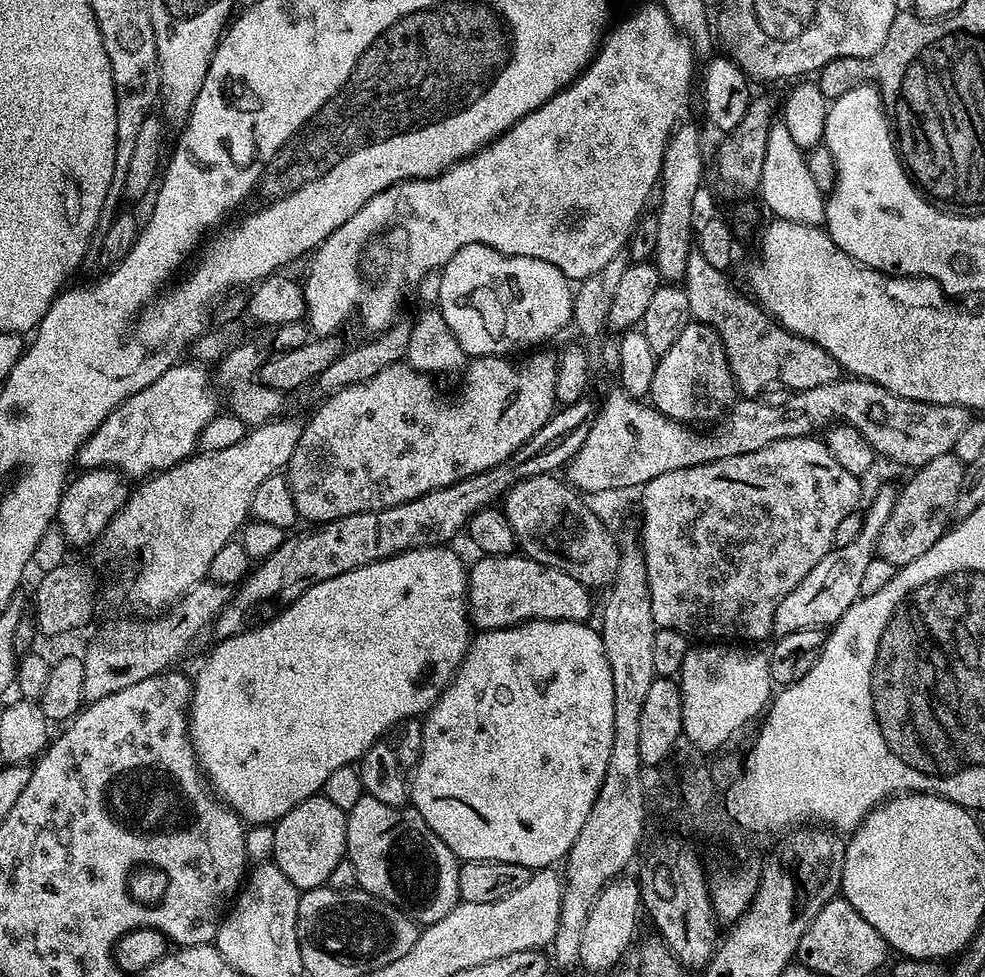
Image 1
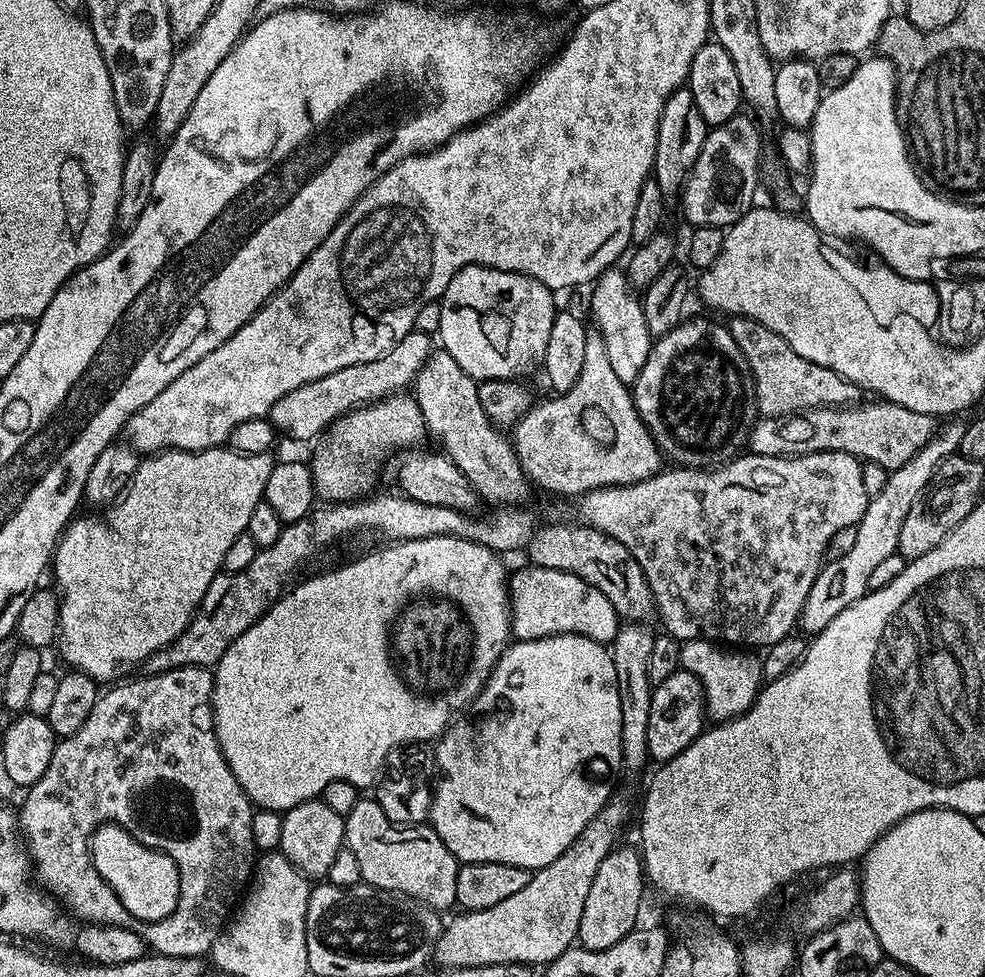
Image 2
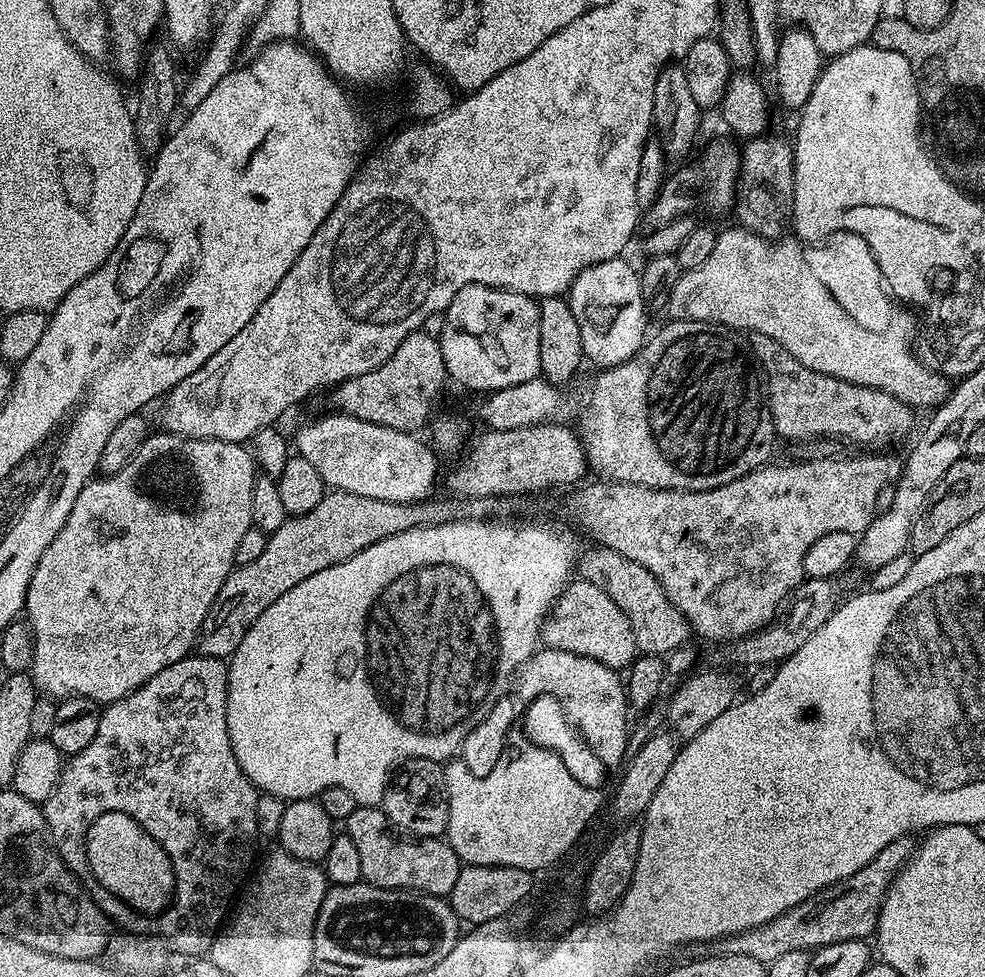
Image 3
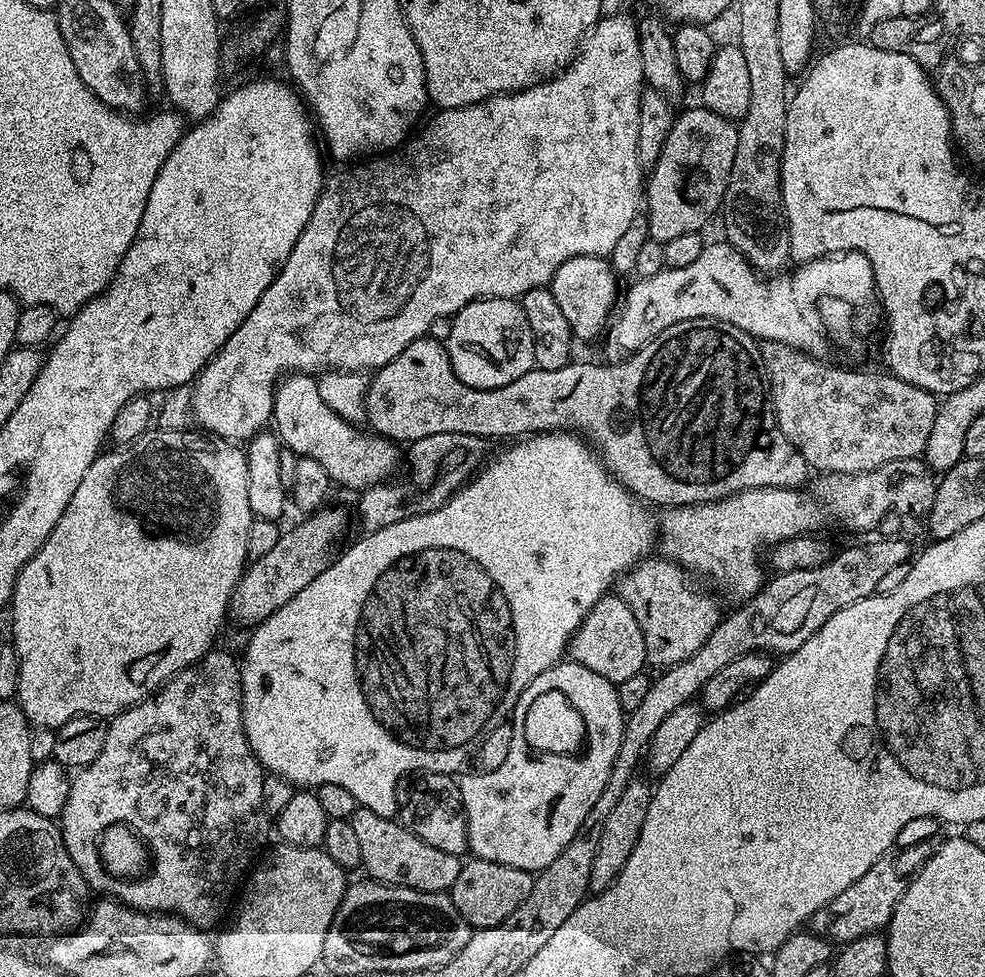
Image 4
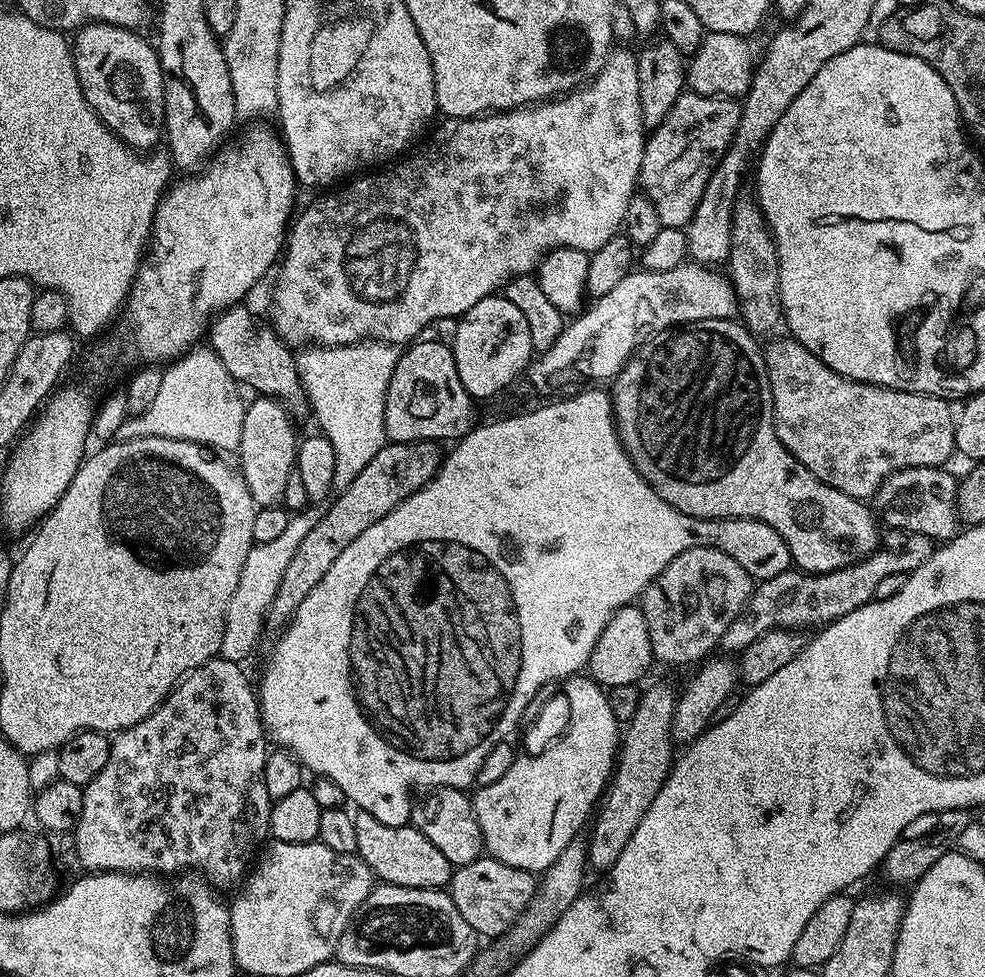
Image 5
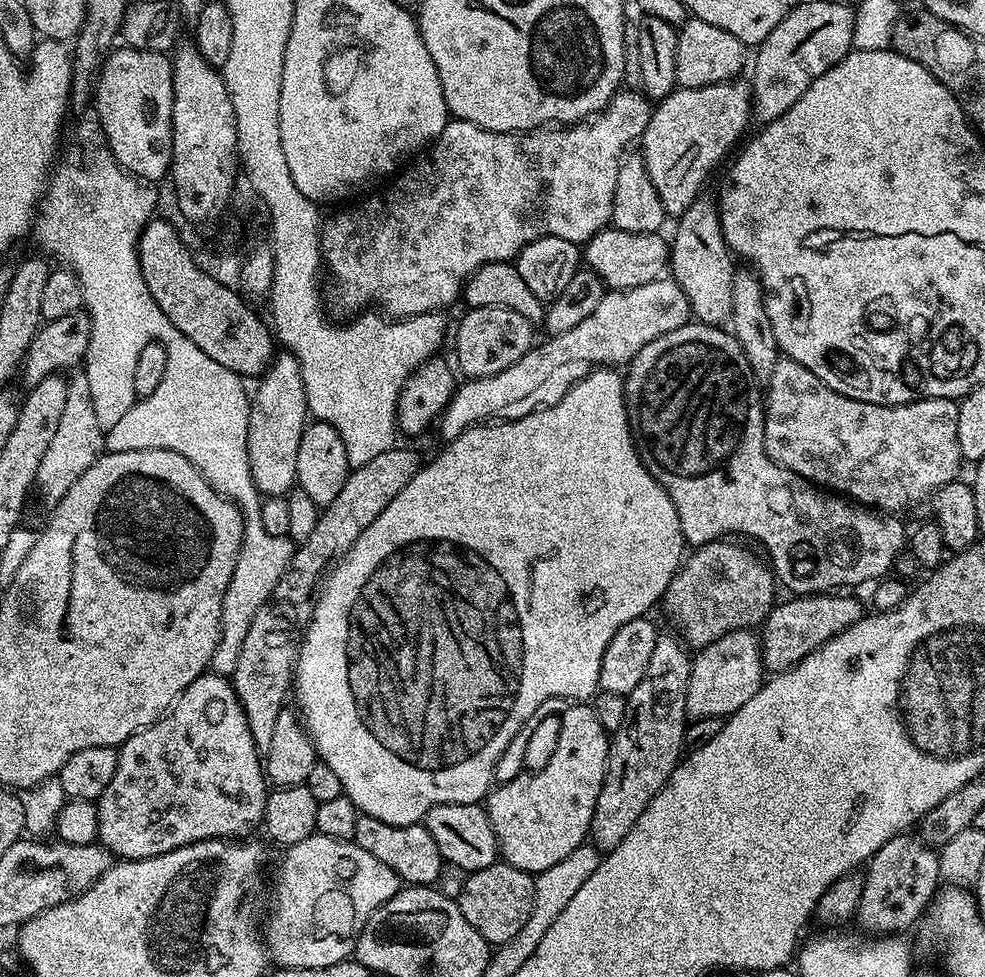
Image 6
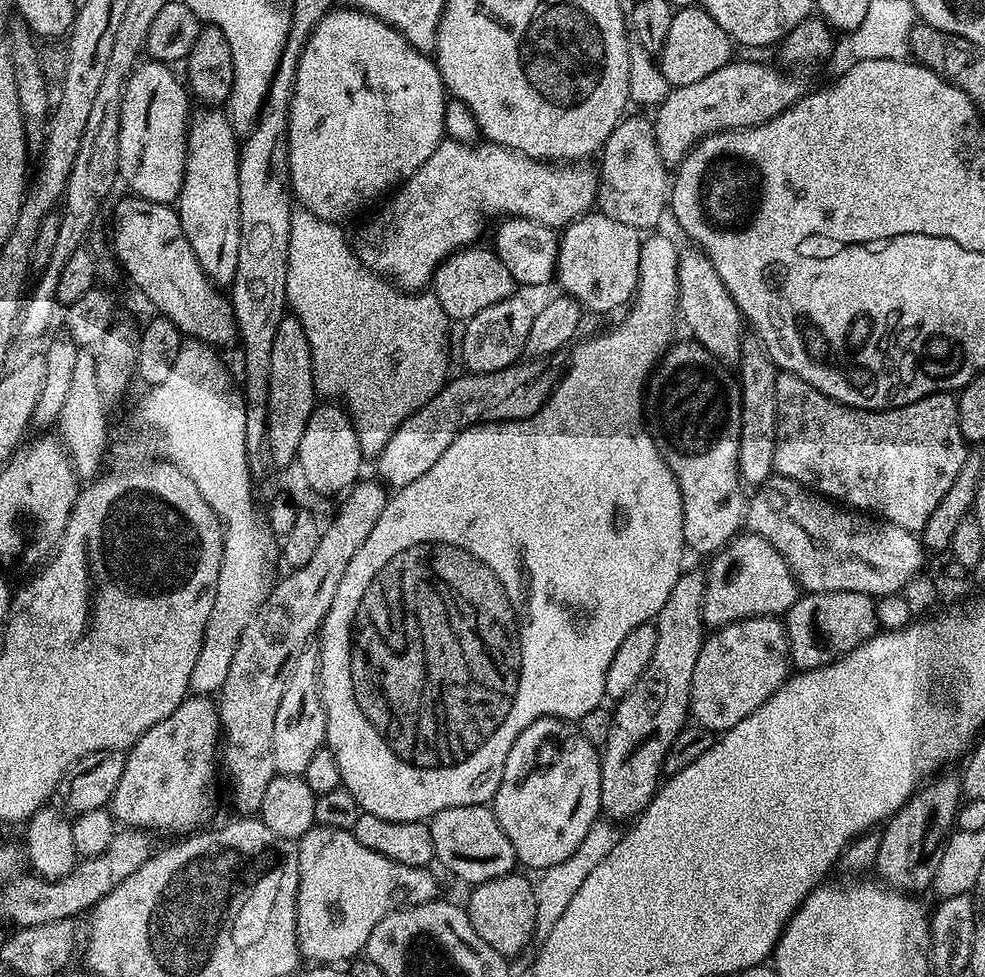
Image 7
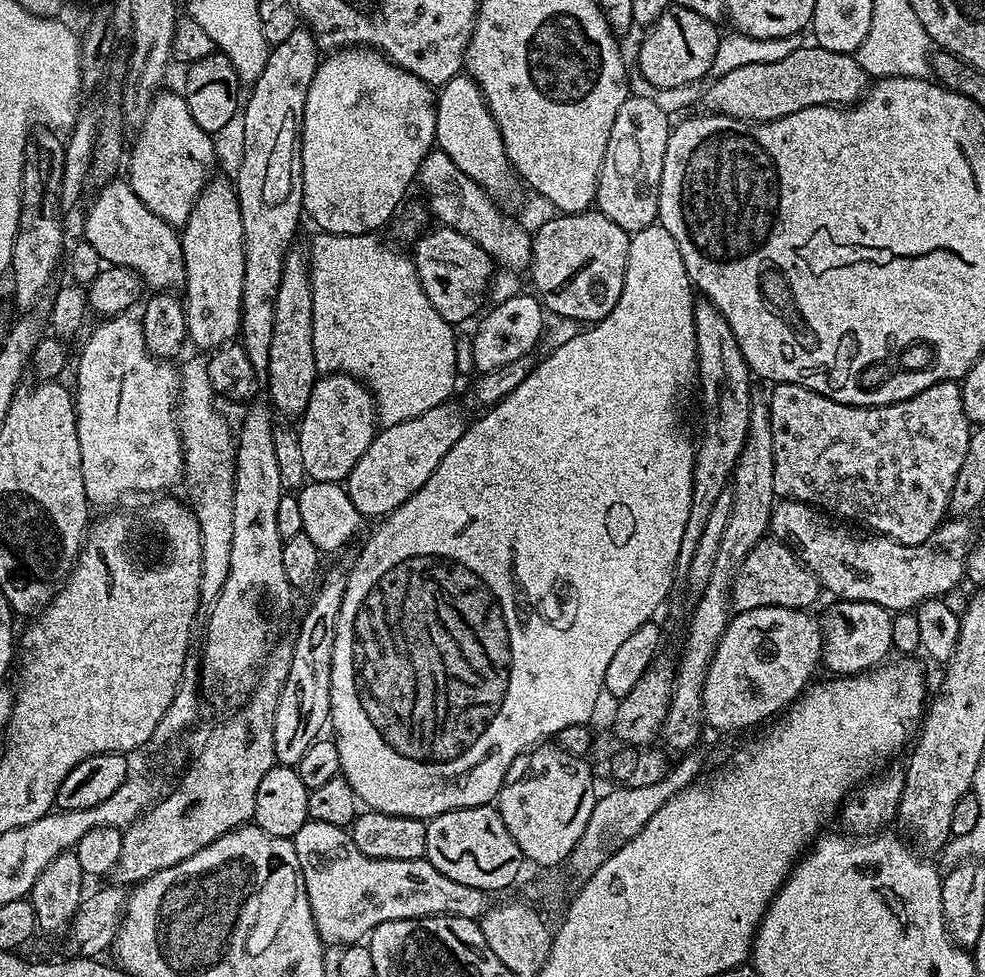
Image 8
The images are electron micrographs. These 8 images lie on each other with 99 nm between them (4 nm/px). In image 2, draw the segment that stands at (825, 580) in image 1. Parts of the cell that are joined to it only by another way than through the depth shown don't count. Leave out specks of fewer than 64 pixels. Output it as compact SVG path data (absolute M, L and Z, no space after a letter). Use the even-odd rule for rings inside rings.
M956 422L941 423L930 438L930 442L926 442L926 446L922 446L922 450L918 450L918 454L910 458L910 462L889 471L886 486L880 494L869 499L860 523L855 527L854 550L842 554L842 558L825 563L814 586L810 586L810 594L802 606L798 621L801 633L821 632L826 626L830 626L830 622L834 622L834 618L838 618L838 614L842 614L842 610L846 610L846 606L868 595L871 572L885 558L890 558L890 554L898 551L898 534L902 534L902 522L906 522L906 514L910 514L910 506L914 506L914 502L918 502L924 495L938 466L942 466L946 458L957 455L960 451L964 424L952 423Z

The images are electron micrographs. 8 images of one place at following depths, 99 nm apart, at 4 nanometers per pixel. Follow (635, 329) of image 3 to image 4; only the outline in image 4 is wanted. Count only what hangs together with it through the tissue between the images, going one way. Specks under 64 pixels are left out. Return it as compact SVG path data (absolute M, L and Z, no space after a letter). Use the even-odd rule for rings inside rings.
M579 256L558 266L550 287L554 302L558 302L566 322L570 322L570 330L577 341L592 340L607 329L618 304L616 280L617 273L612 271L611 263L603 256Z

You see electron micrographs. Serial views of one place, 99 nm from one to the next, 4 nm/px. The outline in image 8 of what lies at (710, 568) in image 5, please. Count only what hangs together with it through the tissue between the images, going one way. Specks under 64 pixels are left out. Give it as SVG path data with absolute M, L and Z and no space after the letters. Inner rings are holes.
M775 538L760 540L732 579L732 607L736 612L762 606L808 610L819 596L822 596L822 589L814 573L796 557L796 553L784 541Z

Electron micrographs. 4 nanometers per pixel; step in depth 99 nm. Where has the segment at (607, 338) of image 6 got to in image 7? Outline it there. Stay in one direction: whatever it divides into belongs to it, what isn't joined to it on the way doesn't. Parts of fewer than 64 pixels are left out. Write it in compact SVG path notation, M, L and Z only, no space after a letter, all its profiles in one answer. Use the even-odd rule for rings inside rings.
M517 362L511 364L509 368L493 372L453 375L445 383L444 388L438 390L438 394L430 398L430 402L426 402L426 406L410 414L410 418L406 418L402 426L394 430L390 442L386 442L379 456L375 457L374 464L377 472L375 475L392 490L410 486L414 478L422 478L422 474L426 474L426 470L430 470L430 466L434 466L434 462L442 458L446 446L450 446L450 442L454 442L458 434L462 434L473 424L483 421L487 417L484 415L494 411L495 408L502 407L512 395L522 391L539 374L540 368L536 364L539 363Z

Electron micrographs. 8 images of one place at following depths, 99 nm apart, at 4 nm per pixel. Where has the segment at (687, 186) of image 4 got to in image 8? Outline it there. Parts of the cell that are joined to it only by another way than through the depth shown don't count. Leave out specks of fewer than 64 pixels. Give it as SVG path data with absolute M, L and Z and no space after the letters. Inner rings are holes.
M803 46L794 50L786 58L778 62L758 62L757 65L741 66L736 70L730 70L712 80L713 84L703 89L702 104L712 114L729 116L735 120L747 120L749 122L763 122L777 120L786 114L794 114L798 110L806 110L810 106L851 106L868 91L870 78L858 66L855 55L835 53L834 50L826 50L817 46Z

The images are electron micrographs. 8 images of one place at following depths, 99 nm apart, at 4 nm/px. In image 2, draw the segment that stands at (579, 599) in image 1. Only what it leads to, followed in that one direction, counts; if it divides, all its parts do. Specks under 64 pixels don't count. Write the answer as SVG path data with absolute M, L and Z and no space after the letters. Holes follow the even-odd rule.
M527 566L510 576L511 635L516 640L537 640L560 634L585 636L605 646L611 645L622 627L620 616L610 606L610 598L602 590L594 590L590 582L582 582L569 572L553 568Z

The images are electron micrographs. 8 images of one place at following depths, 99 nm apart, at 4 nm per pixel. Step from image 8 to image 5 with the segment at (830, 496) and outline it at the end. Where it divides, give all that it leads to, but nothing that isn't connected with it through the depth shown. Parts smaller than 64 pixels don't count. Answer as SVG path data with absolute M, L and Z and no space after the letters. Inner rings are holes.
M777 335L763 345L764 365L770 382L772 395L772 419L776 422L776 433L782 446L814 478L842 490L857 500L867 501L875 497L886 478L898 470L907 468L939 468L947 465L956 452L954 442L954 408L942 396L927 396L917 392L903 392L897 388L883 388L877 384L859 384L842 374L830 370L806 346L792 339L791 335Z

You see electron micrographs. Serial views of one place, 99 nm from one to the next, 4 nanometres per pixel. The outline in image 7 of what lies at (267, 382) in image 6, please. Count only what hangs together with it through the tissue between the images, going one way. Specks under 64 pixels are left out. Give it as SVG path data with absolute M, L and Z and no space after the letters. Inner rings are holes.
M285 314L282 322L278 322L278 331L274 333L274 347L270 350L270 382L268 383L268 438L267 455L272 455L276 466L293 463L298 454L298 446L302 442L302 434L306 434L306 422L310 422L310 414L318 407L318 393L314 386L312 373L312 355L310 342L306 338L306 330L299 318Z

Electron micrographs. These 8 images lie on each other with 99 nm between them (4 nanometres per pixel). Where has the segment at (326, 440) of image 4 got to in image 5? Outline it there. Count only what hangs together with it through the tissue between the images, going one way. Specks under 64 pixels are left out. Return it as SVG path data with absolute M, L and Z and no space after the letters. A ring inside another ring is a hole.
M245 306L225 308L211 321L210 347L215 359L226 366L233 380L245 389L253 388L260 396L270 396L283 402L289 409L304 408L306 393L298 360L292 357L293 349L285 344L267 323L259 324L256 316Z

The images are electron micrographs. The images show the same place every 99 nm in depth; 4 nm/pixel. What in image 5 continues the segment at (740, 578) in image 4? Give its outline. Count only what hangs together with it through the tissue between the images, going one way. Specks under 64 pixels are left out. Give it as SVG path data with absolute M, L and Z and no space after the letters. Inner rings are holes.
M944 466L907 468L886 478L874 497L874 508L879 519L888 528L900 528L907 534L926 534L934 542L951 540L961 527L962 521L956 513L958 480L957 477L952 477L948 470Z

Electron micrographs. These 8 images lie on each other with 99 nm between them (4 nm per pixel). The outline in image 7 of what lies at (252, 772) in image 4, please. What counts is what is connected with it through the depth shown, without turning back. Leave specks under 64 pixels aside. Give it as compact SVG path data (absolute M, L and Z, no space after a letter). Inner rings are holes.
M189 695L180 703L178 710L174 710L174 714L170 714L170 718L162 718L162 722L150 726L150 730L146 730L146 734L142 734L142 738L138 738L138 742L127 749L122 778L118 778L118 790L114 790L114 794L112 795L112 803L110 805L112 819L116 821L117 825L125 828L138 828L149 834L157 834L156 832L180 832L176 834L188 834L193 830L199 829L203 825L200 823L204 820L204 811L208 808L208 783L212 780L212 767L215 764L217 767L218 753L221 751L221 748L222 733L220 731L220 713L217 705L207 696Z

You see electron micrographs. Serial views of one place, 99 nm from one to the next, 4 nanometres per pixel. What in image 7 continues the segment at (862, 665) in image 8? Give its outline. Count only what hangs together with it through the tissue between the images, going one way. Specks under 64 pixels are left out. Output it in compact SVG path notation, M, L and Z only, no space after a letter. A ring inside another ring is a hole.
M804 592L786 613L786 627L791 667L821 668L876 635L876 600L861 592Z

